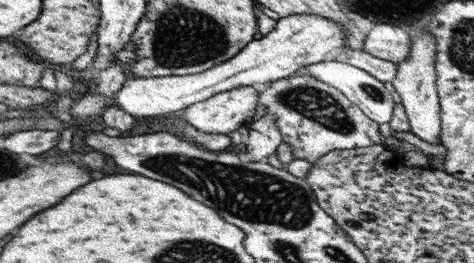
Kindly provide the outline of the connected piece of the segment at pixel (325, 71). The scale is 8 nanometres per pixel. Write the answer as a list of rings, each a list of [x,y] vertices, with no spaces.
[[[328,57],[328,59],[321,62],[315,62],[309,64],[309,66],[301,66],[299,70],[296,70],[295,74],[299,76],[311,75],[313,78],[337,89],[340,93],[343,93],[343,96],[349,102],[358,106],[359,110],[377,125],[390,122],[394,106],[393,96],[384,87],[384,83],[373,78],[368,72],[344,62],[337,62]]]

